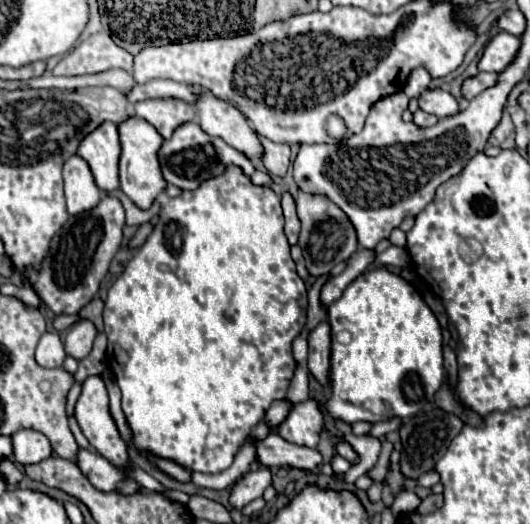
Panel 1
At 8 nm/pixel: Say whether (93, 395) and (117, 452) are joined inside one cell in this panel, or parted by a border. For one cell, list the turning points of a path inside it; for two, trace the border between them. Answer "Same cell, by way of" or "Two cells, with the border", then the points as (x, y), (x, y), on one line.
Same cell, by way of (111, 450)

